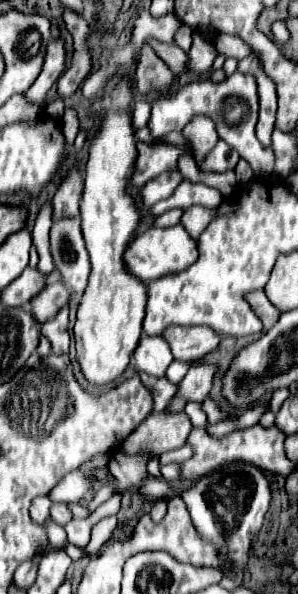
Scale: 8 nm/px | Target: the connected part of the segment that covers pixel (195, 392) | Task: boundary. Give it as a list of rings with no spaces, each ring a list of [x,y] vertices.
[[[197,363],[191,365],[185,379],[179,383],[179,393],[173,399],[173,403],[167,407],[167,411],[183,411],[185,401],[197,401],[201,403],[205,397],[209,397],[215,375],[219,367],[213,363]]]

